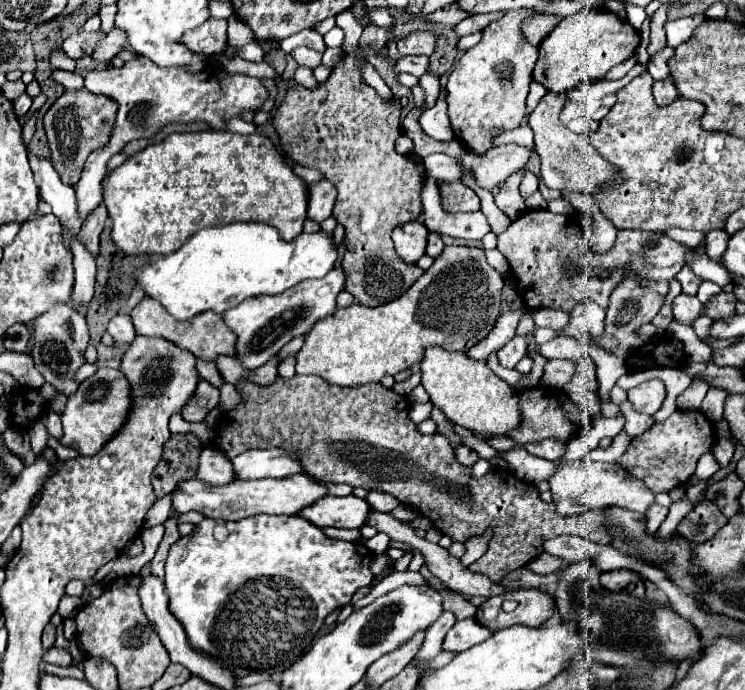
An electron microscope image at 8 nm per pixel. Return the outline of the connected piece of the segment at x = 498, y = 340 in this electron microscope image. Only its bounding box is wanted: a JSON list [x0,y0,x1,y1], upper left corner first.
[468,308,526,360]

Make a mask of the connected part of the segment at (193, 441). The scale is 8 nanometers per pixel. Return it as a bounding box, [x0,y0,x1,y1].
[152,434,202,498]

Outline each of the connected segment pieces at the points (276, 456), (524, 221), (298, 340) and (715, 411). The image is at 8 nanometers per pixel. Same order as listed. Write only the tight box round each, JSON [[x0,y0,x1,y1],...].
[[232,450,302,480],[498,210,686,314],[280,336,304,360],[702,388,728,420]]

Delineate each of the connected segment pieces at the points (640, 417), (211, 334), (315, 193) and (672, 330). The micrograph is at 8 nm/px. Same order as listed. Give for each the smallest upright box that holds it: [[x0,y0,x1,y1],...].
[[620,402,654,438],[130,296,236,360],[308,180,336,222],[668,319,713,363]]

